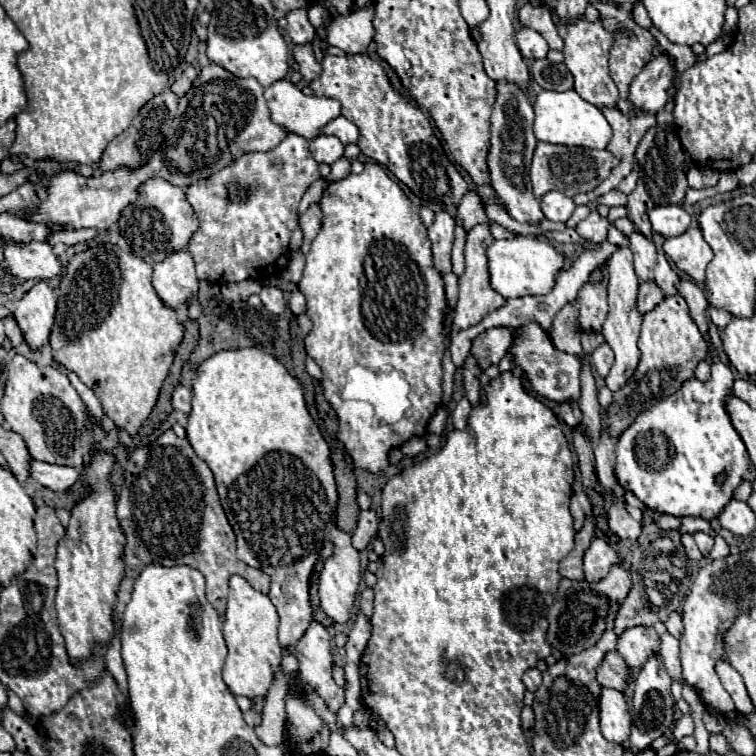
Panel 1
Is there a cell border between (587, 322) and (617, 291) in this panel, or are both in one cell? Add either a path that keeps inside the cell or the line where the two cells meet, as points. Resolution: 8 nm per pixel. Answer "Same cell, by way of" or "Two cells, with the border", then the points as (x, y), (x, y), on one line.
Two cells, with the border (600, 332), (602, 330), (604, 322), (607, 318), (607, 314), (609, 312), (609, 305), (607, 302), (607, 264)

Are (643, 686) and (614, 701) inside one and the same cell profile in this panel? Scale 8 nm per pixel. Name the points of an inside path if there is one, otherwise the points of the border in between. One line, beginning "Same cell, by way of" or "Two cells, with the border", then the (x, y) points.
Two cells, with the border (622, 744), (628, 738), (632, 726), (629, 699)

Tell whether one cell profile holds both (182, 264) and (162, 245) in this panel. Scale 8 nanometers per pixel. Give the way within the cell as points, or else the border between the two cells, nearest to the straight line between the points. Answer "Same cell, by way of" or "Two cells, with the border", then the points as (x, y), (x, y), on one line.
Two cells, with the border (153, 266), (156, 263), (161, 263), (162, 261), (164, 261), (164, 259), (168, 257), (169, 254), (177, 253), (177, 250), (187, 250)

